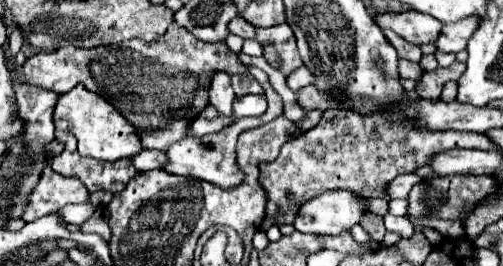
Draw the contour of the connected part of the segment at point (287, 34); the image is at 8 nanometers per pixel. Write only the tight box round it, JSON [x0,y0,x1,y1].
[256,24,302,76]

